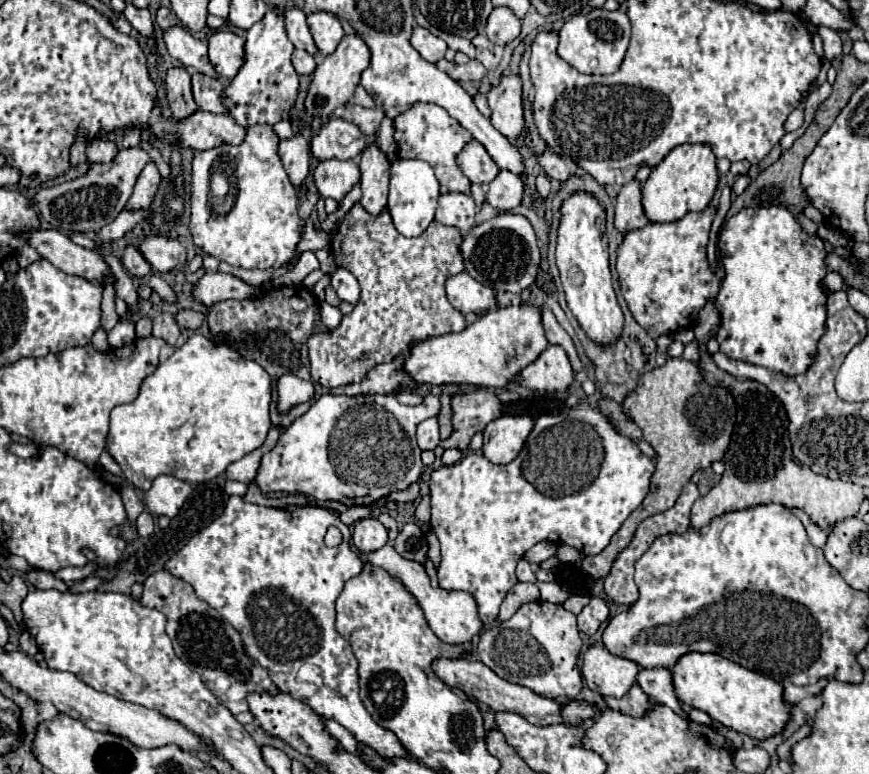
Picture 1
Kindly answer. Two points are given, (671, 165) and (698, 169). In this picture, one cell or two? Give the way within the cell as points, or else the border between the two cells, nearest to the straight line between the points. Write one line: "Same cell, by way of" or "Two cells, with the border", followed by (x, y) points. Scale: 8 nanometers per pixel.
Same cell, by way of (685, 176)

